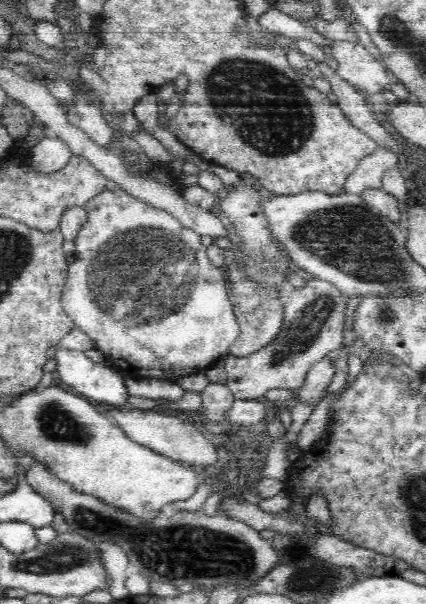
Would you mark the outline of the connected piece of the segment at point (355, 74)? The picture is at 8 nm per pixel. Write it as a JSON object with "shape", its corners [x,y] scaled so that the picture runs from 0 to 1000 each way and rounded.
{"shape":[[[782,66],[770,79],[775,89],[784,93],[793,113],[791,121],[822,139],[833,141],[857,157],[871,157],[878,154],[897,154],[901,147],[920,137],[920,127],[899,104],[880,98],[869,88],[866,81],[843,70],[817,70],[800,66]]]}

